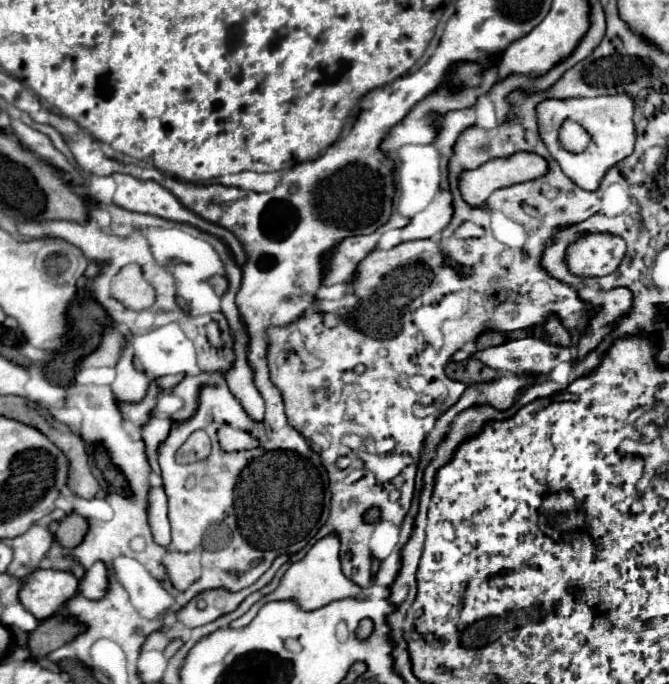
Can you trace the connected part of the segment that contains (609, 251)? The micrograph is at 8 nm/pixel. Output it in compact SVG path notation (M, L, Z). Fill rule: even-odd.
M588 235L568 249L570 271L582 277L602 277L618 269L626 243L612 235Z

